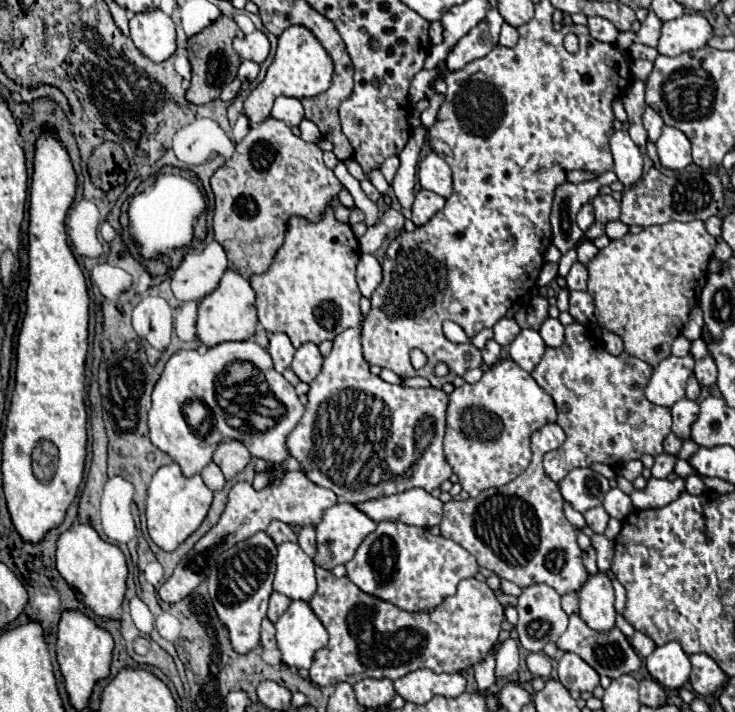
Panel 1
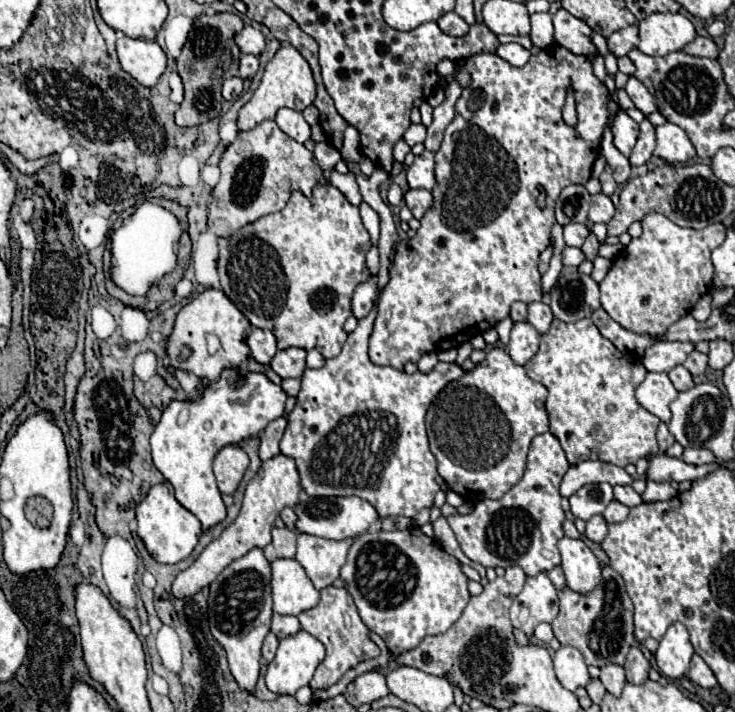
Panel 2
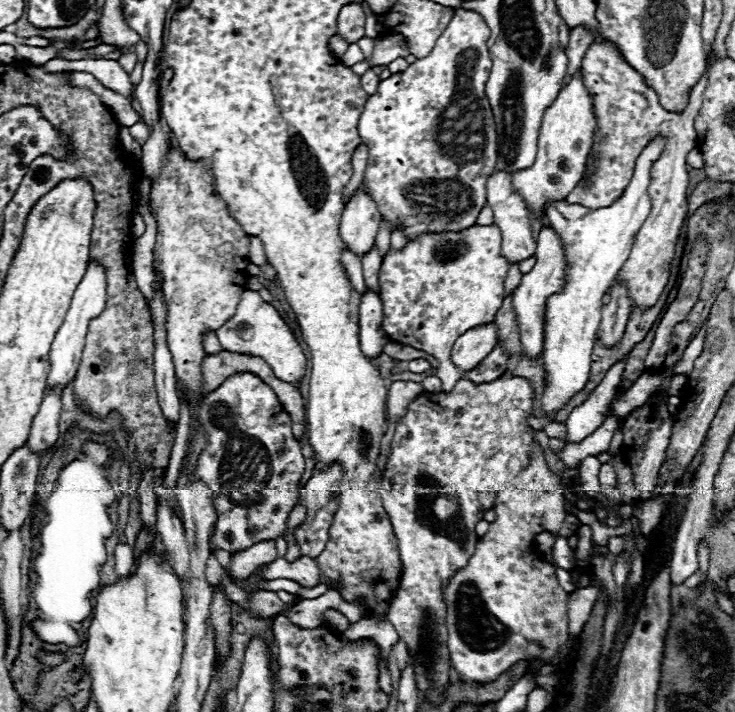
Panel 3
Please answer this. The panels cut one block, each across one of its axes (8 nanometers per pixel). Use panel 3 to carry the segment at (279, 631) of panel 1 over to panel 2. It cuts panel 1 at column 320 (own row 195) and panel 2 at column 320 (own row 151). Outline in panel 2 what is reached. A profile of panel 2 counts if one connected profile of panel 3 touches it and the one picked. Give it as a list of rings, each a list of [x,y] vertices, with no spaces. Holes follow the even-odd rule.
[[[300,630],[294,636],[282,638],[276,658],[268,664],[268,690],[274,694],[296,694],[298,688],[308,686],[322,660],[324,646],[308,632]]]

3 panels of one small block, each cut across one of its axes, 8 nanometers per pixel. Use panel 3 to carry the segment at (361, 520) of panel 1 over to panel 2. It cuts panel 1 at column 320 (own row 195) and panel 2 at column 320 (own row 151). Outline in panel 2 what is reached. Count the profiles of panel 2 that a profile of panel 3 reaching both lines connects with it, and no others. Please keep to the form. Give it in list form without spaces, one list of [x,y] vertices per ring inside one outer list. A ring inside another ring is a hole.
[[[298,534],[298,550],[296,560],[306,570],[316,590],[330,586],[340,568],[346,562],[346,552],[352,540],[326,540],[310,534]]]

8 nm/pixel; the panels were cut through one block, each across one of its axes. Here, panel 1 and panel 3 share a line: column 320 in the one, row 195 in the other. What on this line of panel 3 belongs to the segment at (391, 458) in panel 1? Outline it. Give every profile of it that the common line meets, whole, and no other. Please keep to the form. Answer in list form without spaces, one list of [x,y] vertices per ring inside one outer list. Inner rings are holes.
[[[458,8],[434,50],[418,58],[404,72],[380,80],[376,92],[364,104],[364,114],[358,124],[362,144],[368,148],[362,184],[374,198],[380,216],[388,220],[390,230],[400,228],[408,240],[424,232],[466,230],[476,224],[480,210],[486,206],[486,182],[494,172],[498,156],[496,124],[486,96],[486,80],[492,68],[486,46],[488,38],[490,28],[484,24],[484,18],[472,10]]]

